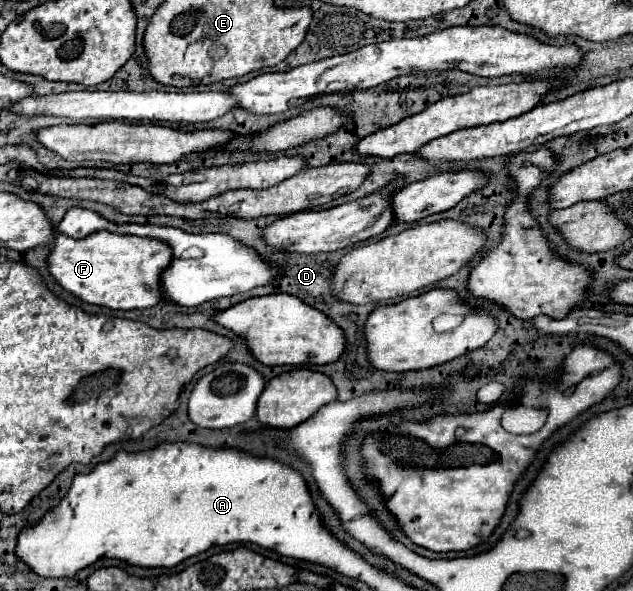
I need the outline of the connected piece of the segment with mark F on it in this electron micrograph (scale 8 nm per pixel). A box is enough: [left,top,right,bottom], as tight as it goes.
[46,230,172,310]

